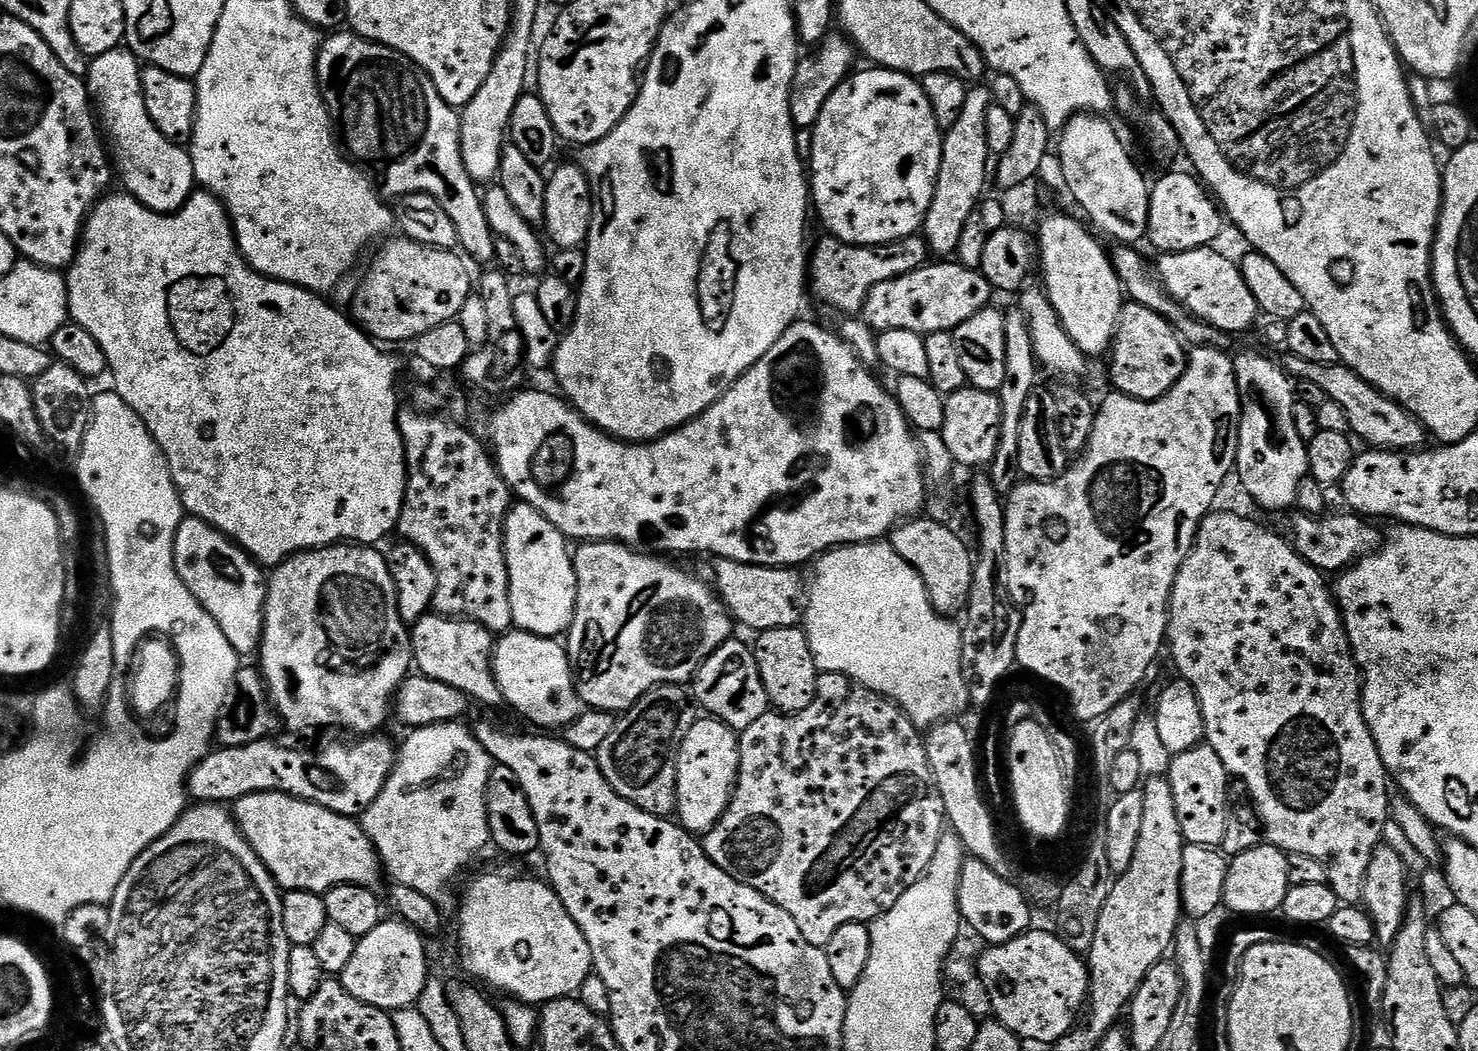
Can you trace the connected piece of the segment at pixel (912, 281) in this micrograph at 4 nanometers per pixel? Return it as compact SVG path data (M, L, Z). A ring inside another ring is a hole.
M929 262L910 274L878 282L866 298L862 319L877 334L886 330L914 330L925 337L932 332L951 332L978 310L989 307L991 296L992 283L979 270L955 262Z

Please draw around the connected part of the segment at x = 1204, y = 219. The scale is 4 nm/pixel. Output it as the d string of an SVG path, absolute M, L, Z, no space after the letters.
M1191 171L1188 172L1168 172L1157 184L1151 185L1146 240L1157 248L1157 253L1185 252L1215 245L1226 225L1225 217L1209 189Z

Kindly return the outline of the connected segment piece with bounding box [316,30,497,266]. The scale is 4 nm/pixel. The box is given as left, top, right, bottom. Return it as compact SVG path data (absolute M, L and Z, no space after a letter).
M336 30L329 36L332 37L330 37L329 40L327 37L327 39L321 43L320 51L316 54L316 79L324 98L324 105L328 107L328 115L332 117L332 127L335 135L338 137L339 147L346 150L352 163L355 164L361 172L370 177L373 185L375 185L385 197L392 196L391 198L399 198L402 196L409 196L415 192L424 192L430 198L434 198L434 202L438 202L438 206L442 206L442 210L446 210L446 214L450 214L450 218L458 230L459 247L463 249L469 257L472 255L478 263L484 264L480 266L491 265L496 259L497 235L492 231L490 222L486 222L486 210L484 209L481 193L478 191L478 185L475 180L470 178L470 174L466 174L466 166L462 162L462 150L460 149L460 112L449 106L448 103L443 100L438 94L434 82L428 75L426 75L417 64L413 64L411 60L405 60L402 53L395 52L395 50L388 48L385 44L378 44L375 40L366 40L364 37L356 35L356 33L351 30Z

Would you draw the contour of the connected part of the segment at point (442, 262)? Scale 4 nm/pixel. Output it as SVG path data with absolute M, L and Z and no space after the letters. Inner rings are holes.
M407 238L392 239L385 239L384 249L373 258L372 265L369 266L368 273L365 274L364 281L352 300L351 315L355 323L359 324L373 340L389 340L390 343L396 344L399 340L415 341L427 331L448 321L455 321L462 306L466 306L466 298L473 295L474 276L468 273L468 268L464 265L465 257L459 251L426 246Z

